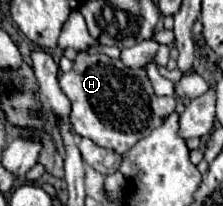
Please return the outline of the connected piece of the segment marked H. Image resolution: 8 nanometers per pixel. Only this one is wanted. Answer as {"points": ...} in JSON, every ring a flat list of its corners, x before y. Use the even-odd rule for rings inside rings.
{"points":[[78,52,74,68,60,74,58,82,72,102,70,122,74,132,118,154,128,152,138,140,146,138,176,108,176,98,154,94,146,70,132,70,122,60,112,60,106,54]]}

